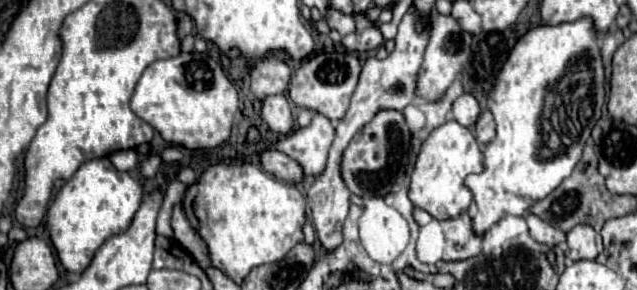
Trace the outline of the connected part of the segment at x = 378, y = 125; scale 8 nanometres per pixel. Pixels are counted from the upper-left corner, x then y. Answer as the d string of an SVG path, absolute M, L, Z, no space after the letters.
M381 109L375 113L371 123L367 123L359 133L351 139L341 157L341 179L347 189L359 197L383 197L391 191L395 179L405 171L407 151L409 151L409 127L401 111Z

